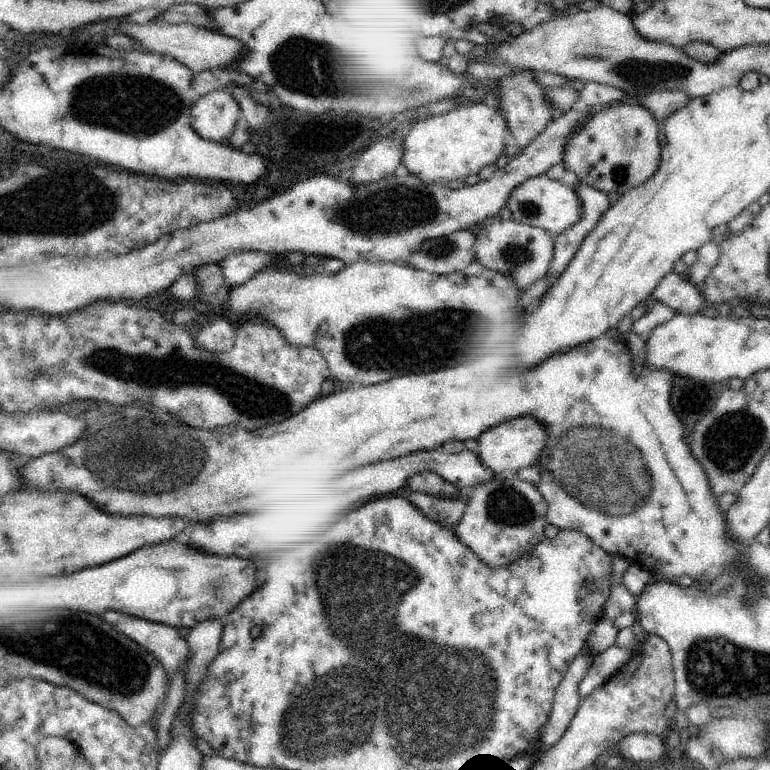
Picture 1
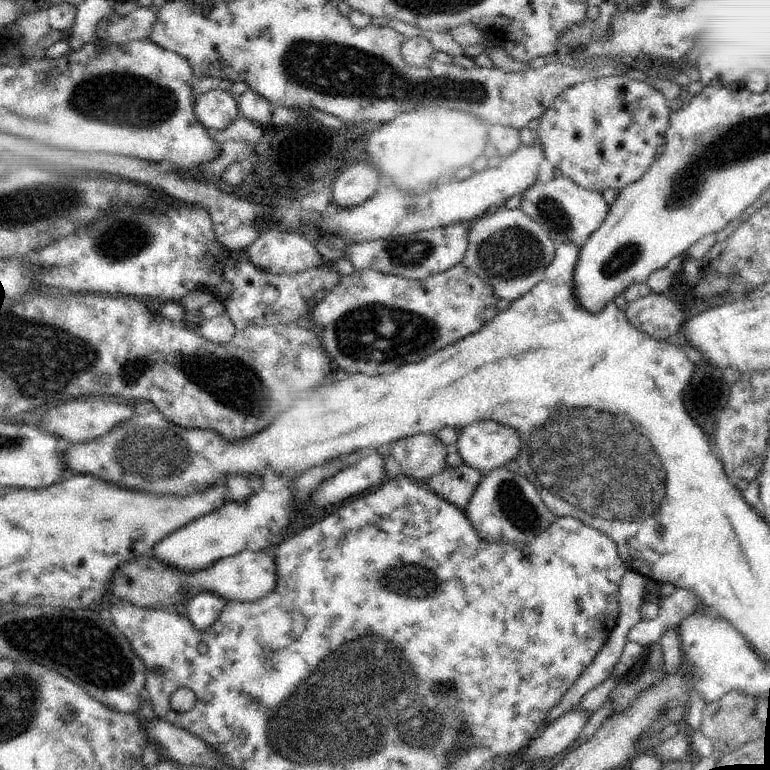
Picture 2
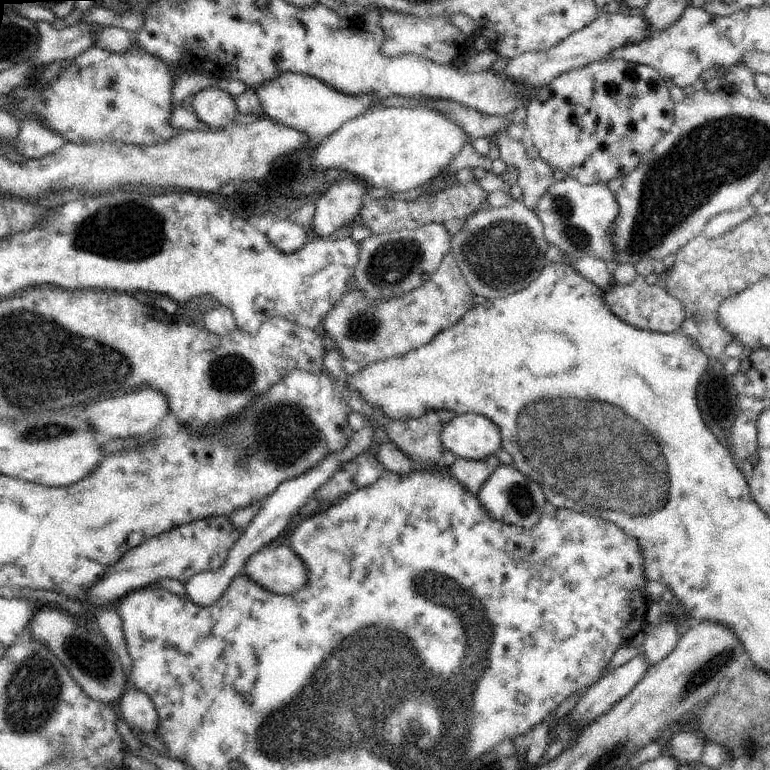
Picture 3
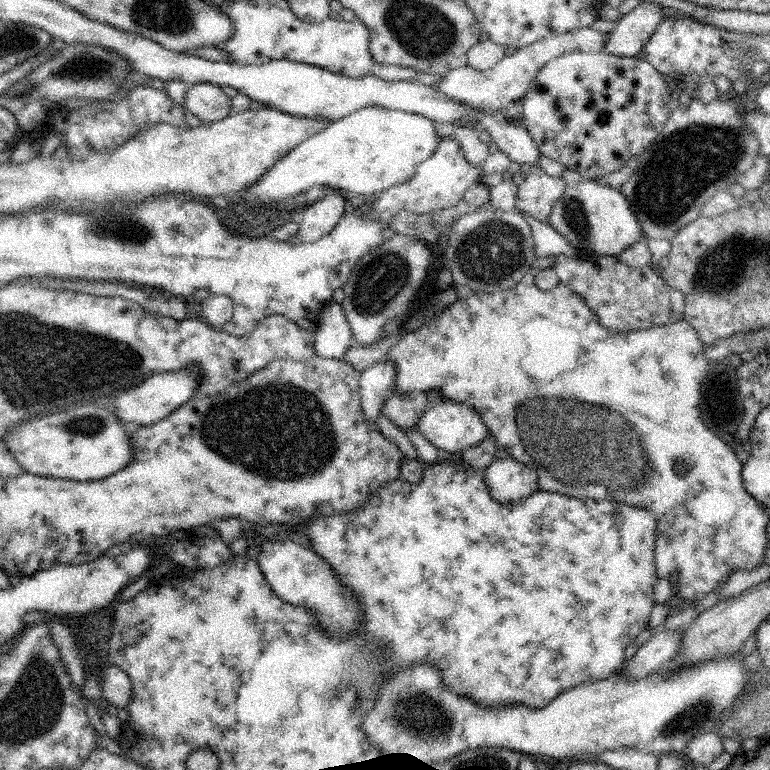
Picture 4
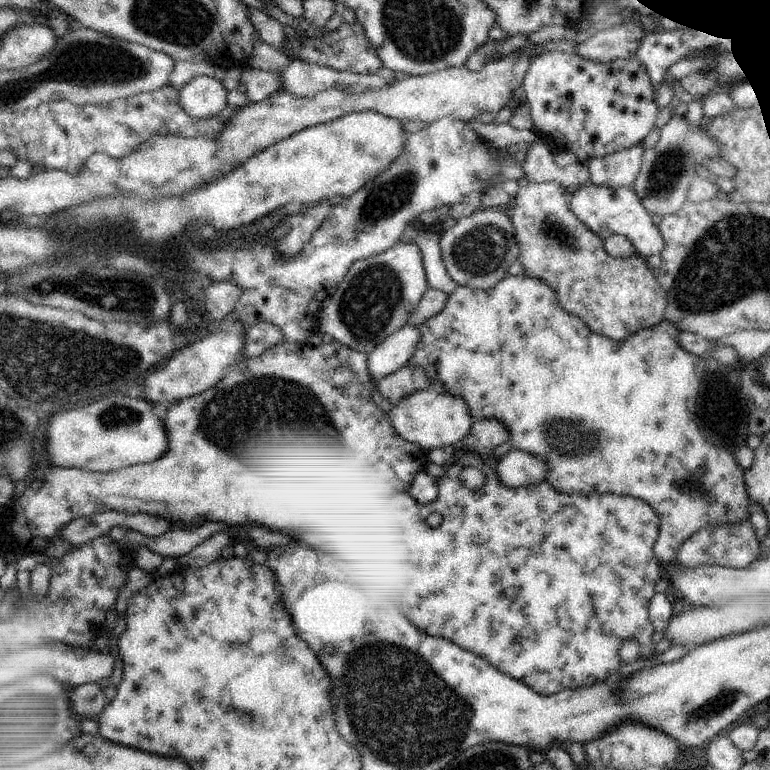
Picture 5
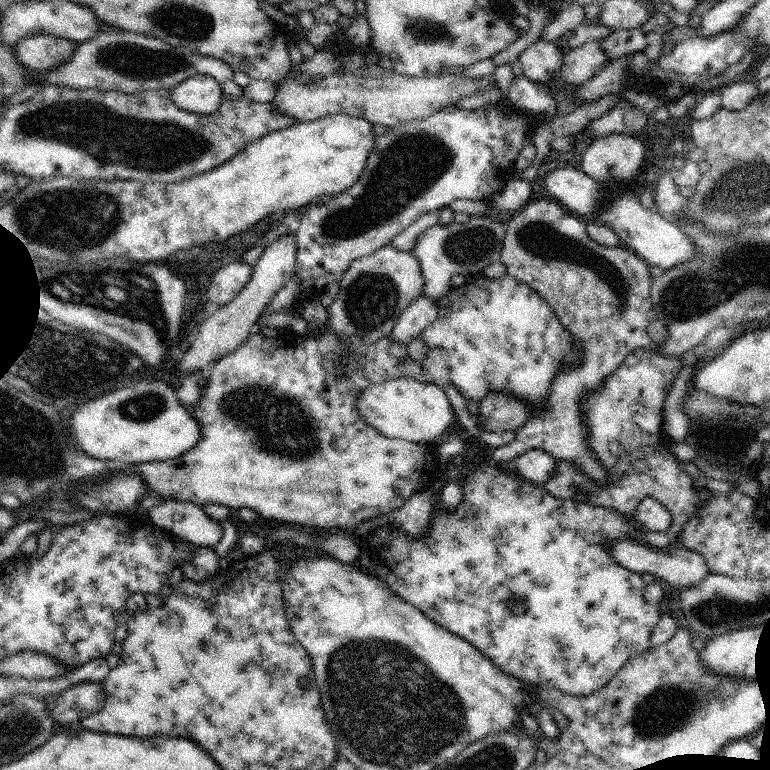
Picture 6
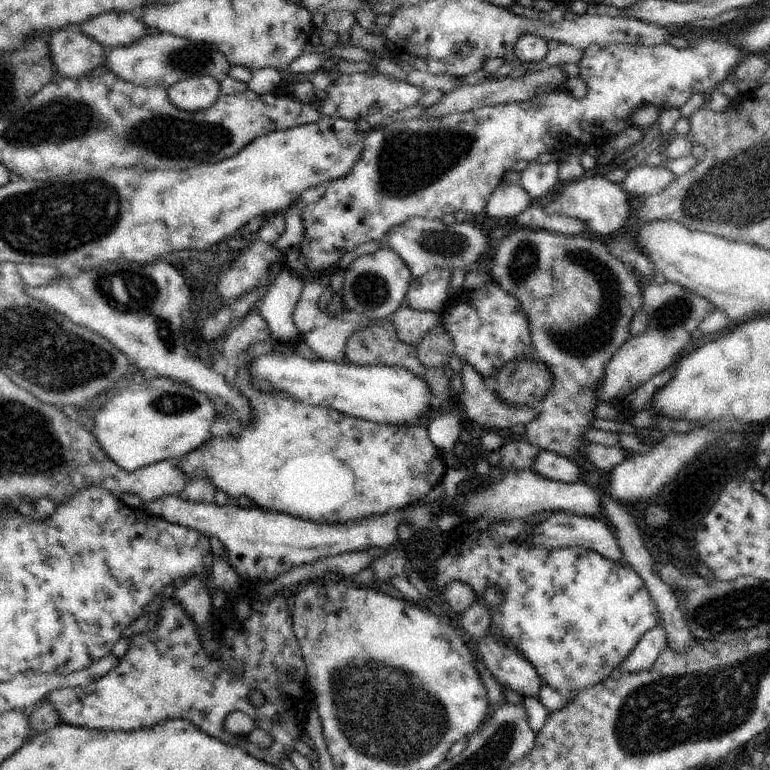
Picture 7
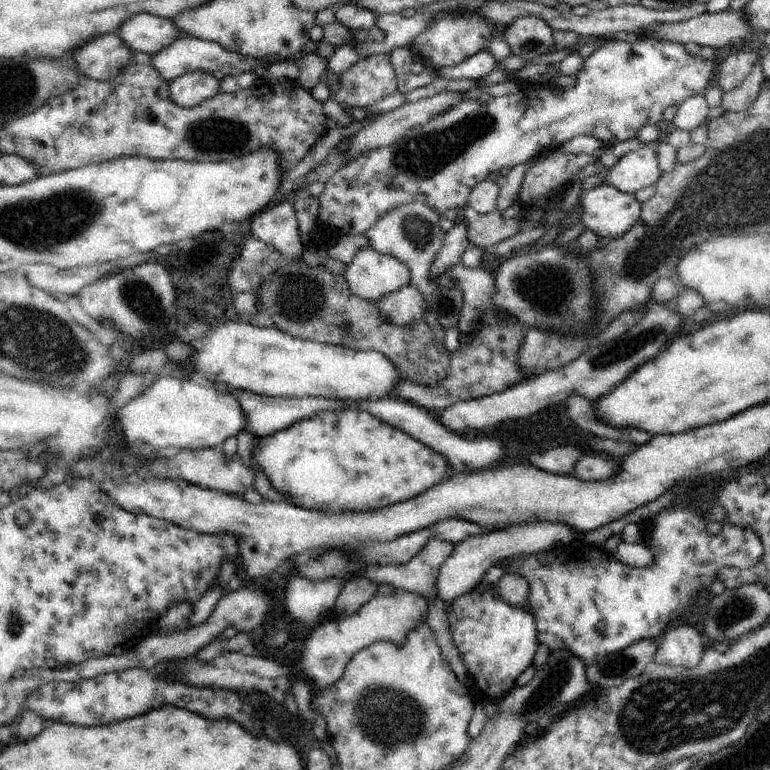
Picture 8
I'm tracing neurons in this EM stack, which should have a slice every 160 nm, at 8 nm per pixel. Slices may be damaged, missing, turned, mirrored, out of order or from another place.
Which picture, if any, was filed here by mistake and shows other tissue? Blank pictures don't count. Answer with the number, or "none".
none

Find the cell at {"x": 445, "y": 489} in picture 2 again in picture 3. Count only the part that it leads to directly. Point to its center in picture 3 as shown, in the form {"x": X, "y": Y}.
{"x": 472, "y": 474}

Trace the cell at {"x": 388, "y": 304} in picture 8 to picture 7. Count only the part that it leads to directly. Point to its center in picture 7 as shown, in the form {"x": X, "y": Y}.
{"x": 412, "y": 326}

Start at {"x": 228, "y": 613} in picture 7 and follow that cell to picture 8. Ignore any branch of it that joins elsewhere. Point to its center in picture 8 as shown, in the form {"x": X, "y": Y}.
{"x": 111, "y": 698}

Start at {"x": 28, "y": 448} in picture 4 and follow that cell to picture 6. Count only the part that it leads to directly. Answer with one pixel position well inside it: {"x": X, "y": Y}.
{"x": 148, "y": 424}

